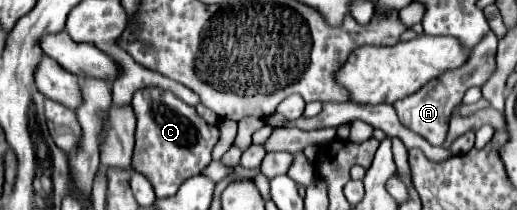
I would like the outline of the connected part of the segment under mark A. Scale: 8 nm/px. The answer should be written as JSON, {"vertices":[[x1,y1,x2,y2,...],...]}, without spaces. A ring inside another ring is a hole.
{"vertices":[[489,32,471,52,469,60,451,72,445,72,441,78,437,78,435,82,429,82,427,86,423,86,419,92,411,94,405,100,395,102,395,110,397,116,401,120,403,126,411,128,413,132,421,134,423,138,427,138,427,142,431,142,433,146,443,146,445,136,447,136,447,126,449,126,449,118,451,112,461,104,463,94,473,88,473,86,483,86,493,74,495,74,495,54,497,54,497,36,493,32]]}

